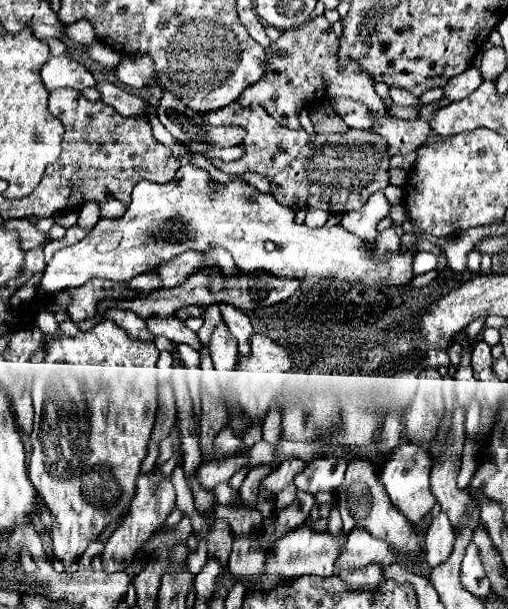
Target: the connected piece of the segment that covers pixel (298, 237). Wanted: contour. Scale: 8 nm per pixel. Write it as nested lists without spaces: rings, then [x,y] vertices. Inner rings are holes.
[[[181,165],[177,177],[165,185],[139,181],[133,189],[133,201],[121,219],[99,219],[83,241],[57,251],[45,267],[39,293],[53,295],[61,289],[81,287],[93,277],[127,283],[187,249],[209,251],[211,247],[227,249],[245,273],[264,270],[311,282],[309,285],[321,291],[331,287],[343,289],[345,285],[405,287],[415,277],[415,255],[401,249],[401,239],[393,227],[379,231],[377,239],[369,243],[341,225],[311,229],[297,225],[293,217],[295,213],[279,205],[271,193],[261,193],[241,177],[211,187],[207,171],[195,165]],[[265,241],[273,241],[281,249],[269,253],[265,251]],[[375,255],[383,257],[383,261],[375,261]]]

